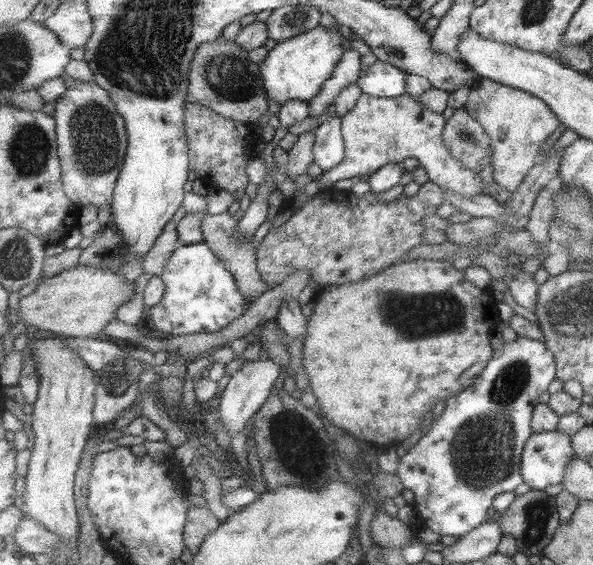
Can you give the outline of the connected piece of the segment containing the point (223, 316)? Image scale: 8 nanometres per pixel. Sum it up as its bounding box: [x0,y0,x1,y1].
[148,242,248,337]

